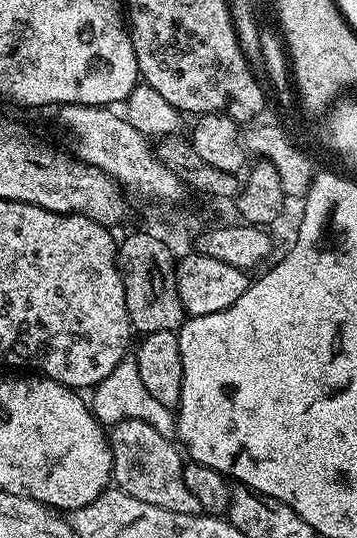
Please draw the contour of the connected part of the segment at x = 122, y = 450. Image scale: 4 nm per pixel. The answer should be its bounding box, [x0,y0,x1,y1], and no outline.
[109,420,200,513]

